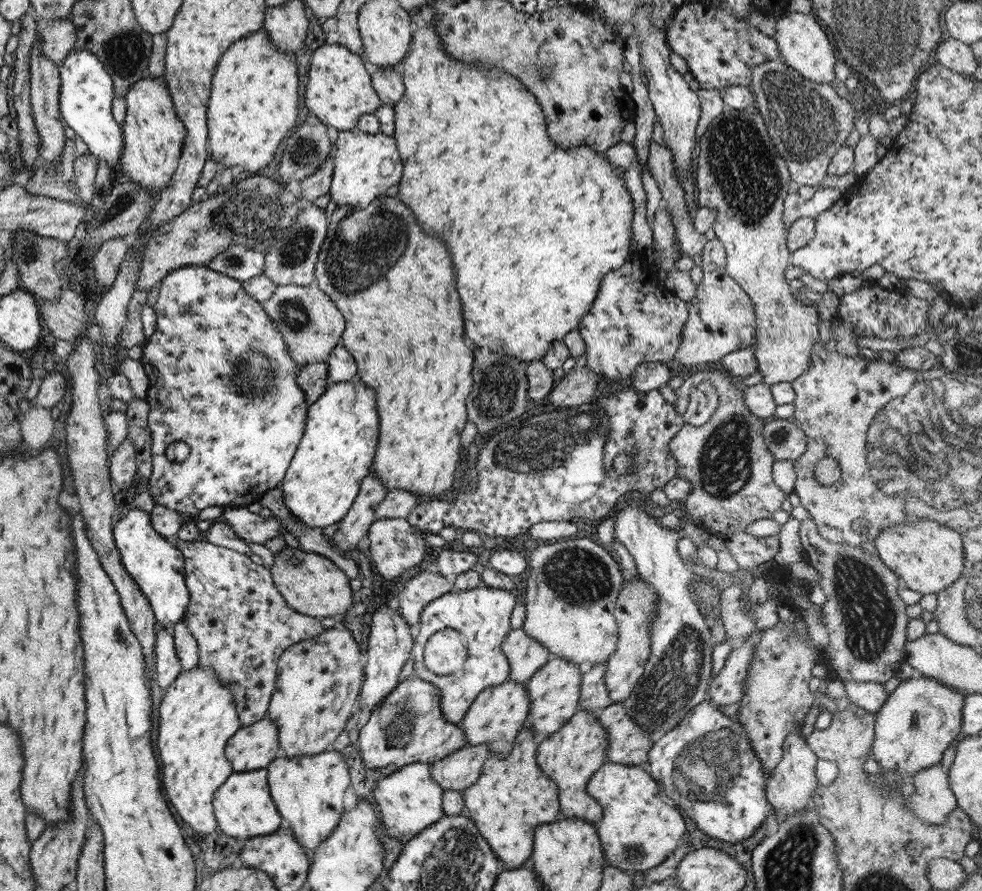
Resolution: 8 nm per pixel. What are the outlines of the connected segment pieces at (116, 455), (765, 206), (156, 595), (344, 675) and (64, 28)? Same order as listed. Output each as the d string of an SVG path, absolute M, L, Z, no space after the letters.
M123 440L108 460L108 475L110 476L113 490L121 491L129 487L135 476L135 450L133 446Z
M725 109L719 116L716 116L707 125L705 132L702 137L698 140L696 152L694 153L693 161L693 185L695 190L695 203L698 207L707 207L714 212L714 221L712 224L713 232L715 233L715 239L723 246L725 253L725 272L740 286L740 289L748 294L748 299L751 302L751 306L754 308L754 318L755 318L755 332L756 338L755 347L753 347L754 357L756 360L756 367L758 368L759 374L763 377L763 381L767 386L770 384L775 384L776 382L792 382L795 380L796 376L801 376L802 372L806 371L810 361L810 352L812 349L812 344L819 340L819 330L817 329L817 320L819 316L817 315L817 310L813 306L807 306L801 304L796 295L794 294L794 284L790 284L783 276L783 270L787 268L789 263L790 253L786 248L786 226L784 225L784 220L782 219L783 214L783 203L787 194L787 184L791 182L790 174L788 173L787 167L781 157L778 155L774 144L771 142L769 135L766 131L766 126L764 125L762 116L752 109L741 109L738 111L731 111Z
M129 508L127 514L115 518L112 525L114 545L120 563L148 600L157 626L172 632L173 625L185 615L188 590L183 575L183 555L170 539L157 534L150 523L150 514L141 509Z
M340 626L286 648L276 662L275 688L267 716L278 730L279 754L287 759L328 750L351 716L364 679L359 647Z
M71 17L50 20L39 29L40 53L44 57L58 63L73 50L76 36Z

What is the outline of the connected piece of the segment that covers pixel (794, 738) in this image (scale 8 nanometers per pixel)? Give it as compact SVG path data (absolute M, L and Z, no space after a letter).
M789 733L781 745L782 755L779 762L771 769L766 780L766 799L770 804L771 814L781 817L803 811L811 805L812 794L814 793L816 778L814 777L814 766L817 757L807 746L806 740L799 733Z

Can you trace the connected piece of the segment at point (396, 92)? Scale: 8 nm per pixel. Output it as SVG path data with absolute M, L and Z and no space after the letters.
M400 66L370 68L370 82L380 104L393 106L403 95Z

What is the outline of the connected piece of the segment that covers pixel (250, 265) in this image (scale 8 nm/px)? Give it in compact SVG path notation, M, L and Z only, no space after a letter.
M231 243L225 251L214 256L202 266L230 276L238 281L261 275L264 269L262 253Z

